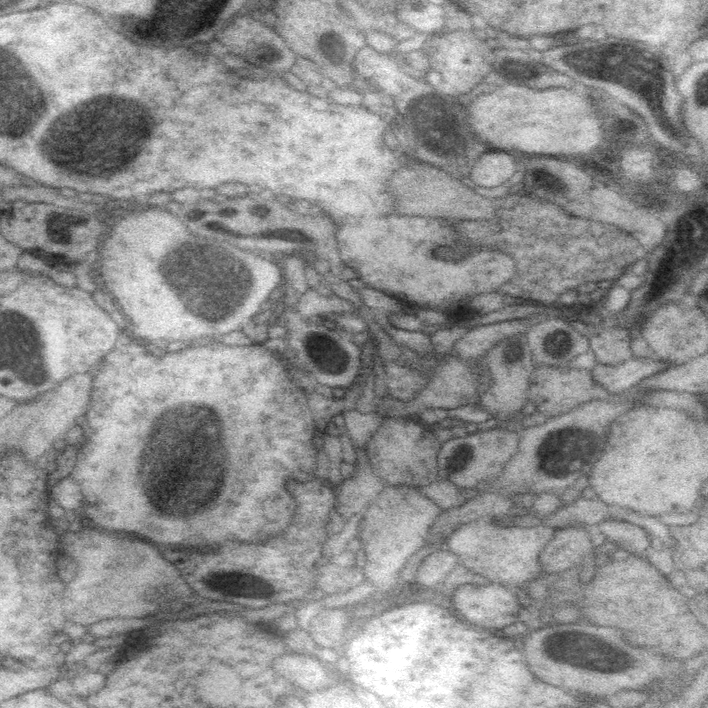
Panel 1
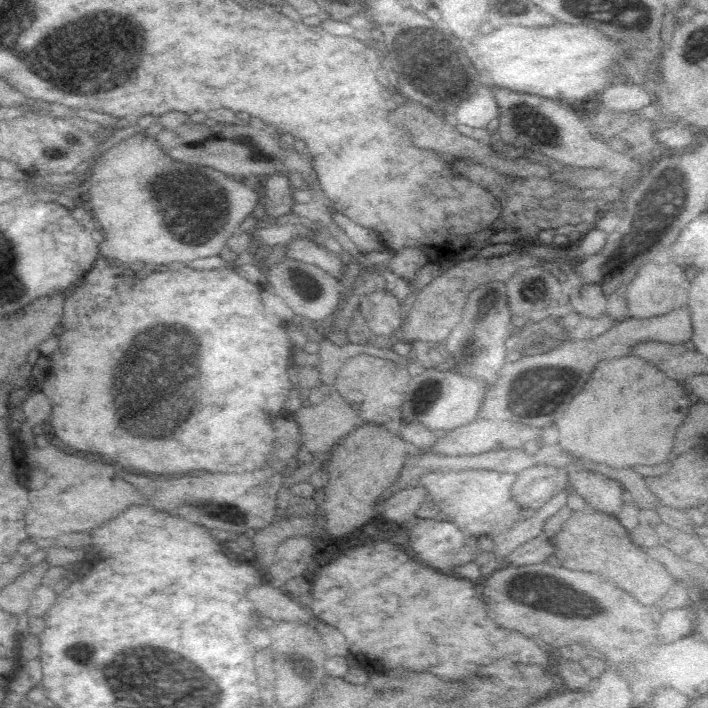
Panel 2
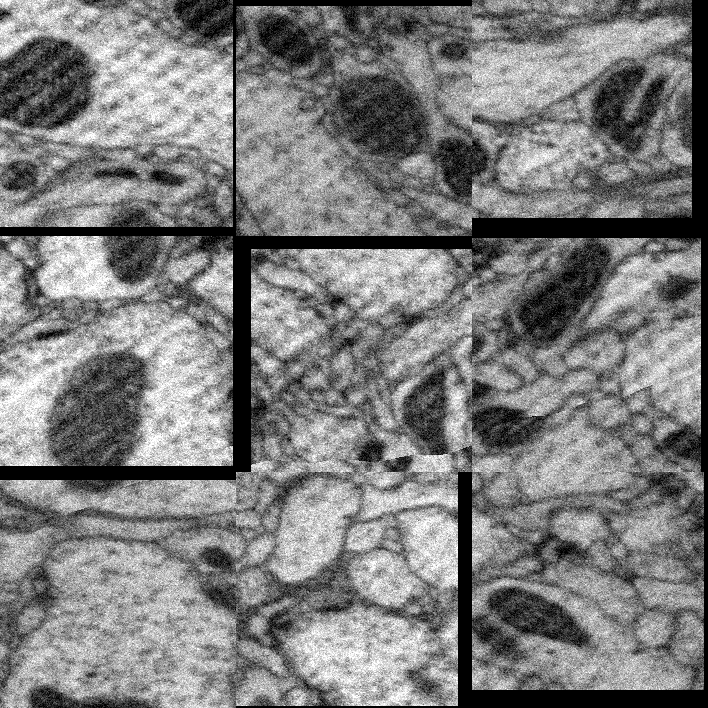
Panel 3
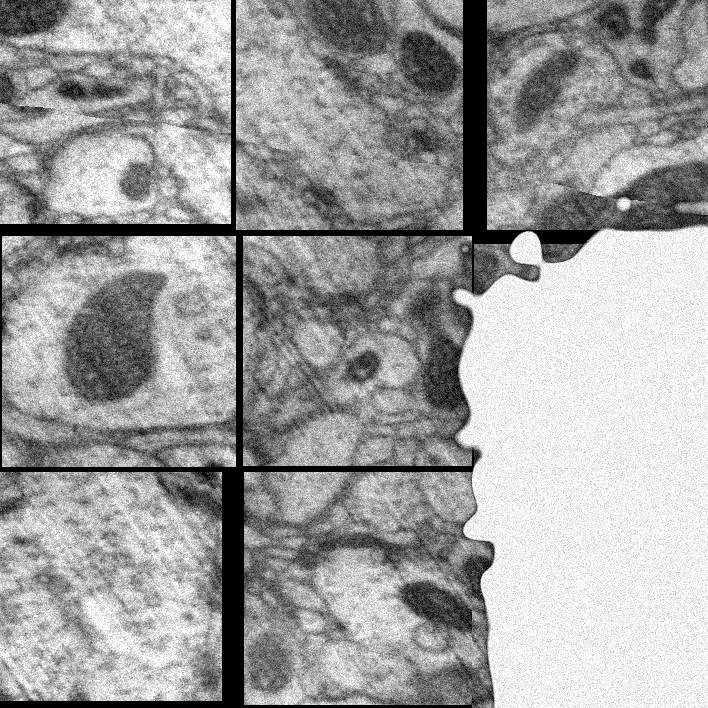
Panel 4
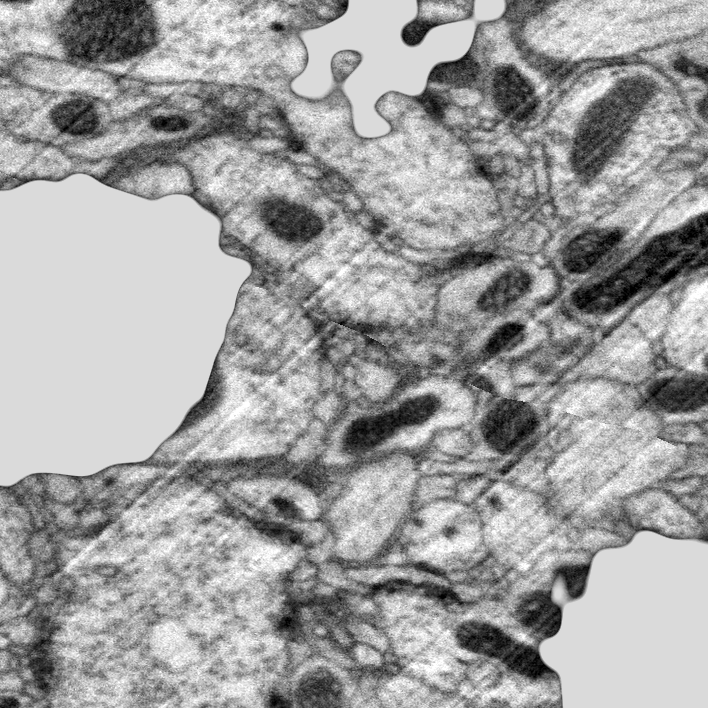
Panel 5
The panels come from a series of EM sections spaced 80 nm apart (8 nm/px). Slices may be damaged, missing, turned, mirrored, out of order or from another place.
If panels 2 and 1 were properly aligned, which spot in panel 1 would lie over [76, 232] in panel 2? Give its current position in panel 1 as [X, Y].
[96, 317]

